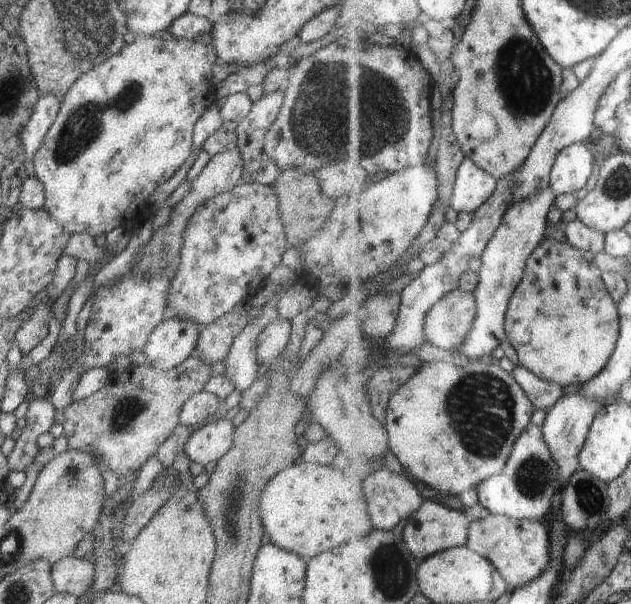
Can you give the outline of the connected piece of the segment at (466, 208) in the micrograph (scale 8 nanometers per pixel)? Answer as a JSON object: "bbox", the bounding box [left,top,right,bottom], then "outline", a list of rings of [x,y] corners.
{"bbox":[451,158,499,214],"outline":[[[471,158],[461,166],[451,201],[451,208],[458,214],[477,213],[498,190],[499,180],[479,167]]]}

